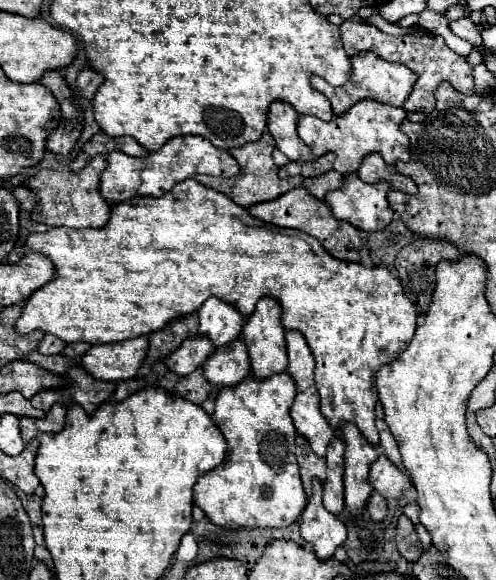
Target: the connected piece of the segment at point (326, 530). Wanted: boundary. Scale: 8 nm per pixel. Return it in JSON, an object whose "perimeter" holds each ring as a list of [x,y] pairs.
{"perimeter":[[[313,481],[313,497],[301,515],[301,537],[313,545],[313,553],[319,561],[331,559],[335,549],[341,547],[347,537],[345,523],[323,507],[319,481]]]}

